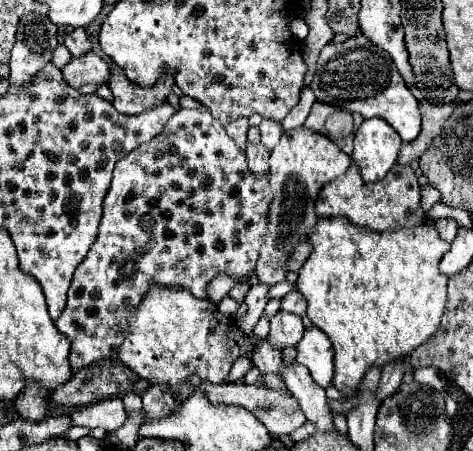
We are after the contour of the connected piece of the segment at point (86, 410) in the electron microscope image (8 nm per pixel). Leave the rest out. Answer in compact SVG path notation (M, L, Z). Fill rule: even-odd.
M110 398L110 400L102 400L98 404L74 408L74 410L68 412L68 418L72 420L72 426L102 428L106 432L114 432L116 428L122 426L126 414L124 414L122 400Z

